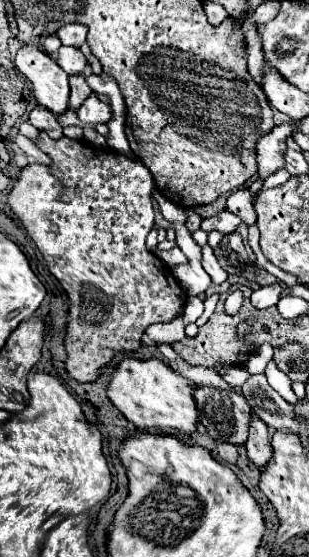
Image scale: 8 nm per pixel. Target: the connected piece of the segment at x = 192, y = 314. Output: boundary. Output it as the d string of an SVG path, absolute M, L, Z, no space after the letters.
M188 297L188 303L184 307L184 323L194 323L204 311L204 303L198 297Z

